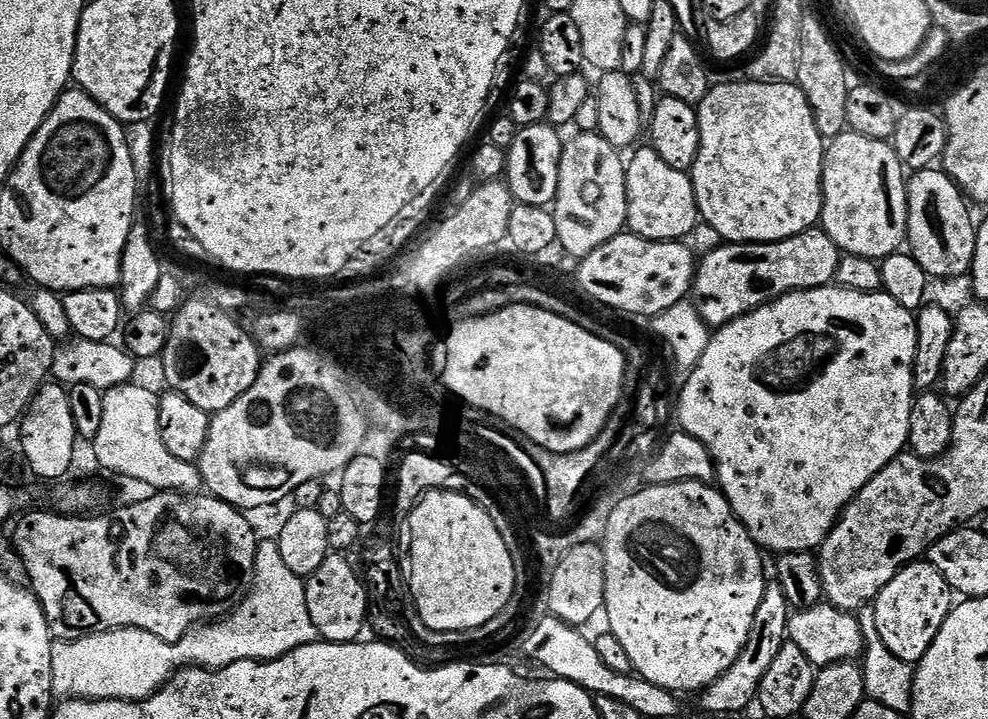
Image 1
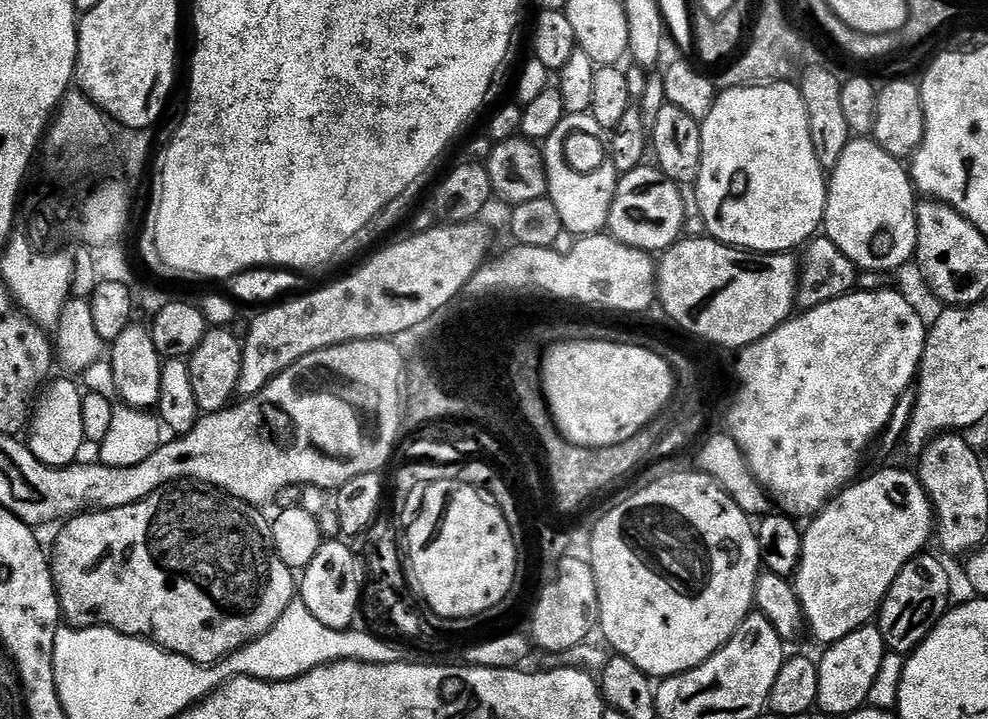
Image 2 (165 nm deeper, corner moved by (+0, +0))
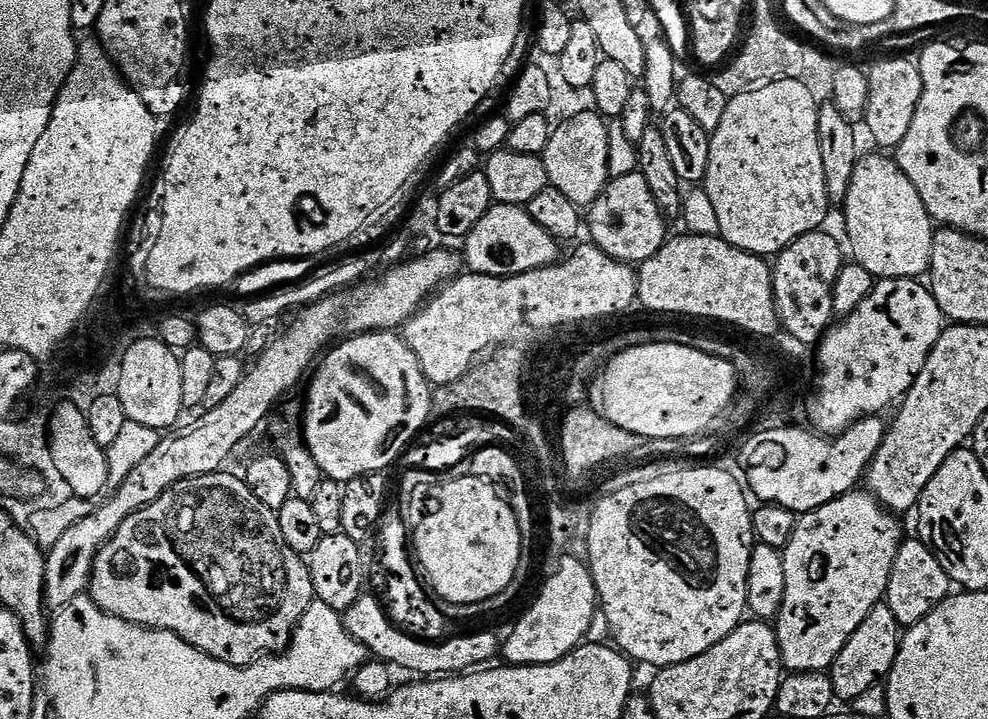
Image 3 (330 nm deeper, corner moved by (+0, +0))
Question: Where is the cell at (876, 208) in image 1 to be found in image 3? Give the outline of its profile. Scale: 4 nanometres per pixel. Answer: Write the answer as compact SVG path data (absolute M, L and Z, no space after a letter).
M878 154L882 156L866 156L861 155L853 172L852 181L849 184L848 196L842 201L844 207L844 224L848 227L848 240L852 243L852 252L855 263L865 267L875 278L880 280L910 280L920 278L932 267L932 238L934 235L934 221L932 215L926 210L926 206L922 202L922 198L918 194L918 190L914 190L914 184L910 182L910 178L906 178L903 170L896 165L895 159L888 154Z

